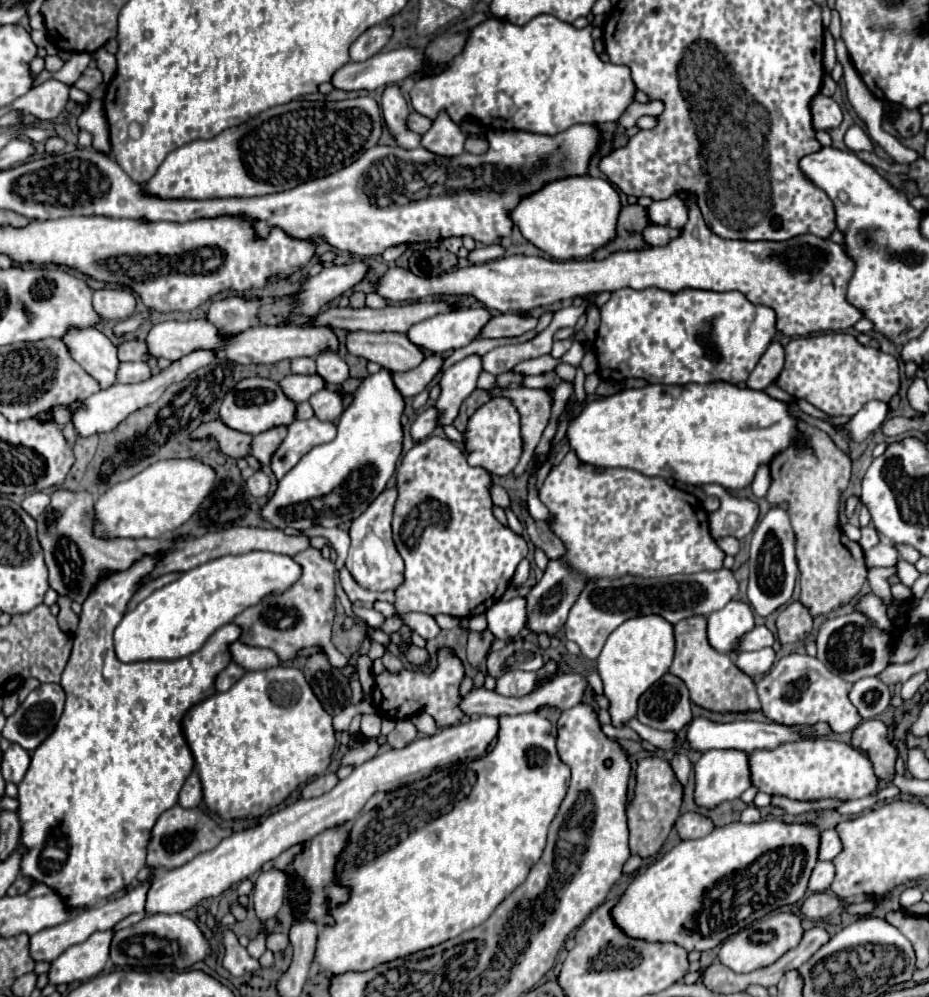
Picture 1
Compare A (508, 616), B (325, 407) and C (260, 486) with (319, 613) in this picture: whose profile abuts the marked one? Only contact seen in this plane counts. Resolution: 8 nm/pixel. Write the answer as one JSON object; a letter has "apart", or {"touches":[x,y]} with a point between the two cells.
{"A":"apart","B":"apart","C":"apart"}

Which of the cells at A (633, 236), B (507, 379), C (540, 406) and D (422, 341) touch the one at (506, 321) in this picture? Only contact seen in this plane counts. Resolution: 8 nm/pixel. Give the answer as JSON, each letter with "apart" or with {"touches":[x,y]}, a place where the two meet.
{"A":"apart","B":"apart","C":"apart","D":{"touches":[483,327]}}

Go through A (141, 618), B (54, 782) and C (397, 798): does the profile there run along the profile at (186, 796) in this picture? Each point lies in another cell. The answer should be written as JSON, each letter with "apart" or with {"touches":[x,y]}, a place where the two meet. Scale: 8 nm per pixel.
{"A":"apart","B":{"touches":[183,785]},"C":"apart"}

